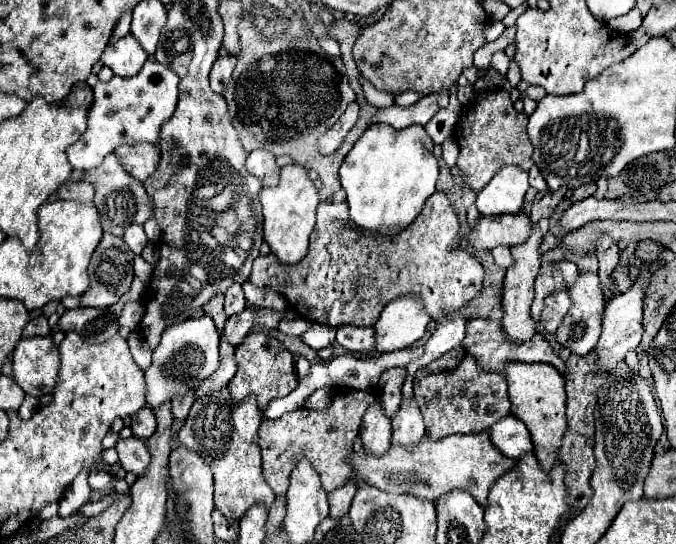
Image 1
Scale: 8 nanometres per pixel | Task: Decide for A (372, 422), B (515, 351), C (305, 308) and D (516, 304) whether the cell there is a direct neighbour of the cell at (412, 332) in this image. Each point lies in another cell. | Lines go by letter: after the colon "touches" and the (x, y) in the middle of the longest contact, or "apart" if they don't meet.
A: apart
B: apart
C: touches (400, 297)
D: apart

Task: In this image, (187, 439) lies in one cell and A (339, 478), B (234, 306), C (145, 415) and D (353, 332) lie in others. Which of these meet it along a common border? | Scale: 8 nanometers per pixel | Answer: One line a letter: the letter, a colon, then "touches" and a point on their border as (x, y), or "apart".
A: touches (261, 459)
B: apart
C: apart
D: apart

